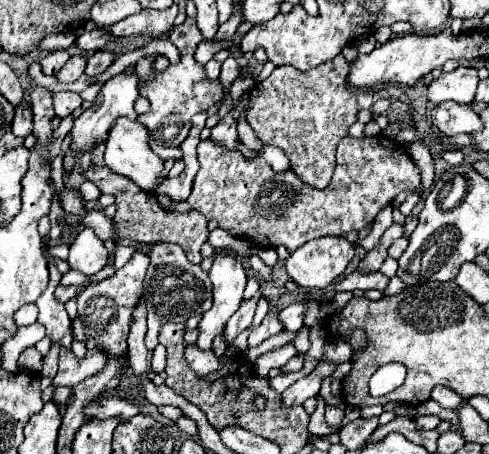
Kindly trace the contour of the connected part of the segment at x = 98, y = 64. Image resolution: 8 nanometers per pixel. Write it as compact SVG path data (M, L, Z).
M96 50L90 58L88 58L88 66L86 66L86 74L94 76L104 72L110 64L114 62L114 54L108 50Z

